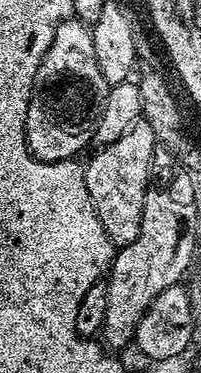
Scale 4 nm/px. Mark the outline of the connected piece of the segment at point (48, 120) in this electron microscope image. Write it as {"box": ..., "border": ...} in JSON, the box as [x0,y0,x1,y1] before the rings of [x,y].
{"box":[26,19,109,163],"border":[[[75,19],[64,21],[56,28],[56,35],[50,43],[47,55],[44,56],[44,64],[40,67],[38,84],[26,115],[28,152],[38,160],[49,163],[68,163],[79,158],[76,156],[87,145],[91,146],[94,142],[96,129],[99,128],[103,119],[109,90],[108,81],[102,75],[102,71],[96,68],[91,28],[87,25],[81,25]]]}

